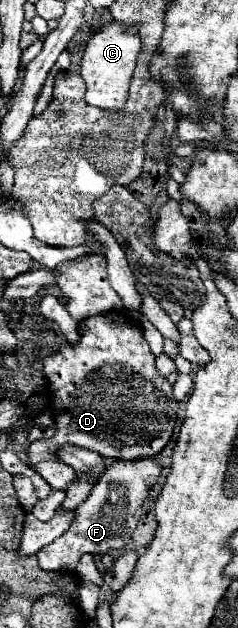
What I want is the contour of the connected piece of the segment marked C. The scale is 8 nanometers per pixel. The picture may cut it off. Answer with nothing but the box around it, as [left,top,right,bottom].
[80,23,140,111]

